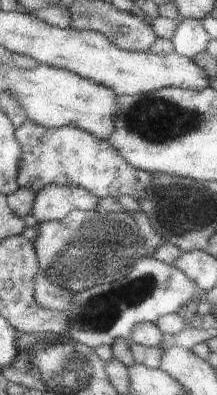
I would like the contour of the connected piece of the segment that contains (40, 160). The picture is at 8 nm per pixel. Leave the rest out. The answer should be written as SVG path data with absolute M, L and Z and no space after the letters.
M26 120L17 130L24 146L19 182L22 188L38 191L50 184L72 184L86 188L96 197L118 197L122 194L138 200L151 190L151 172L129 164L108 141L91 132L70 126L47 128Z

